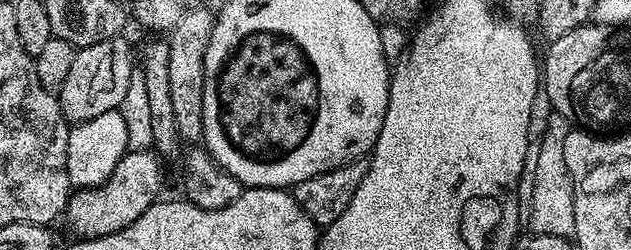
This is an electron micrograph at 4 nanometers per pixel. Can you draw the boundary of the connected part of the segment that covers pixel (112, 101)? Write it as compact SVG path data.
M123 35L115 36L109 40L98 42L94 46L86 46L77 51L73 65L70 66L70 74L66 74L66 82L61 86L58 99L60 109L69 122L79 122L98 118L98 114L115 112L123 105L126 98L126 90L130 90L130 82L134 79L132 72L132 48L124 41Z

